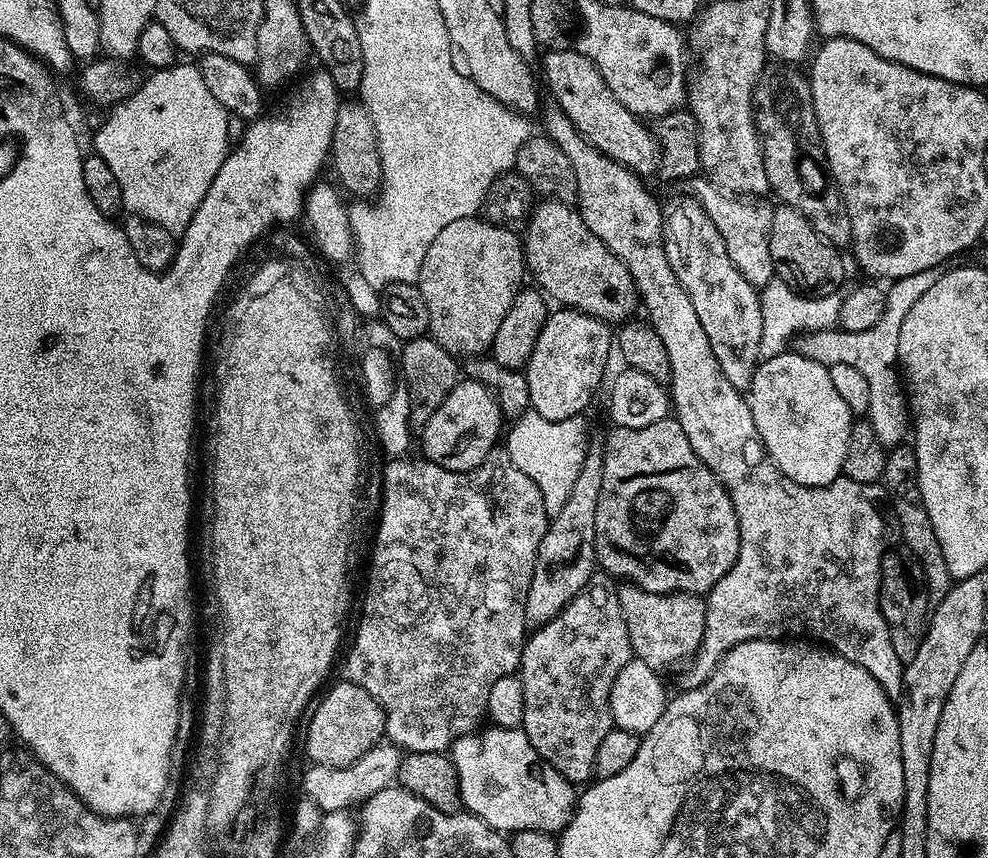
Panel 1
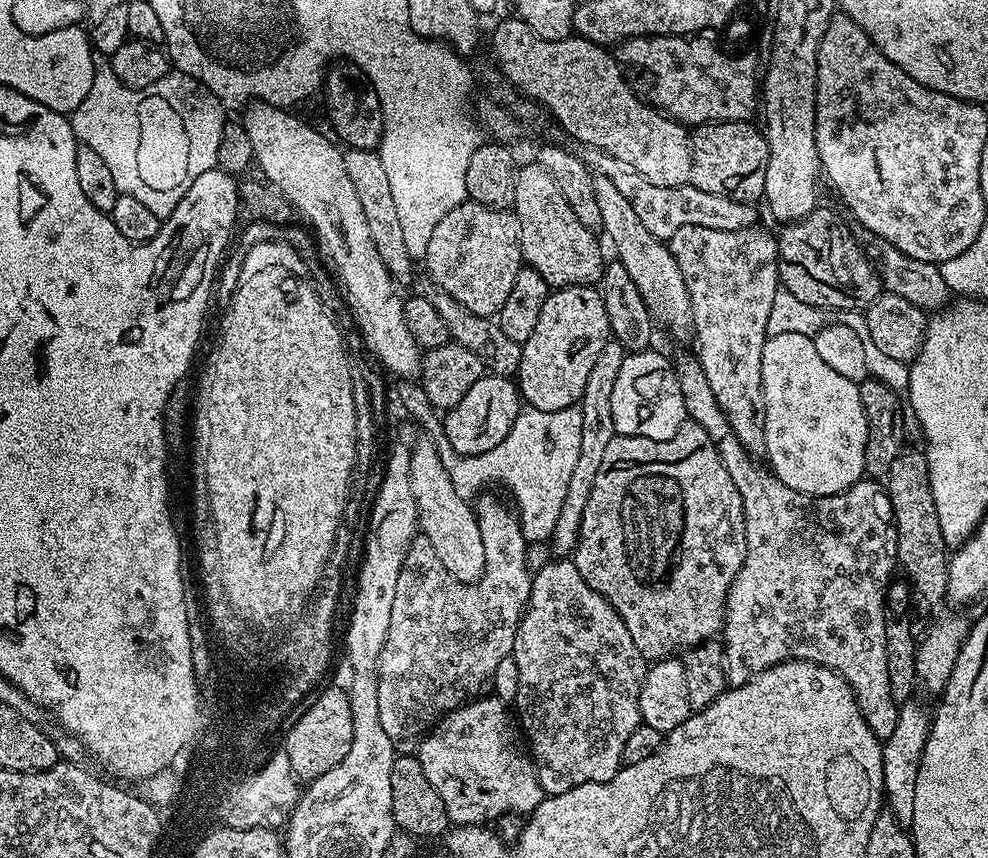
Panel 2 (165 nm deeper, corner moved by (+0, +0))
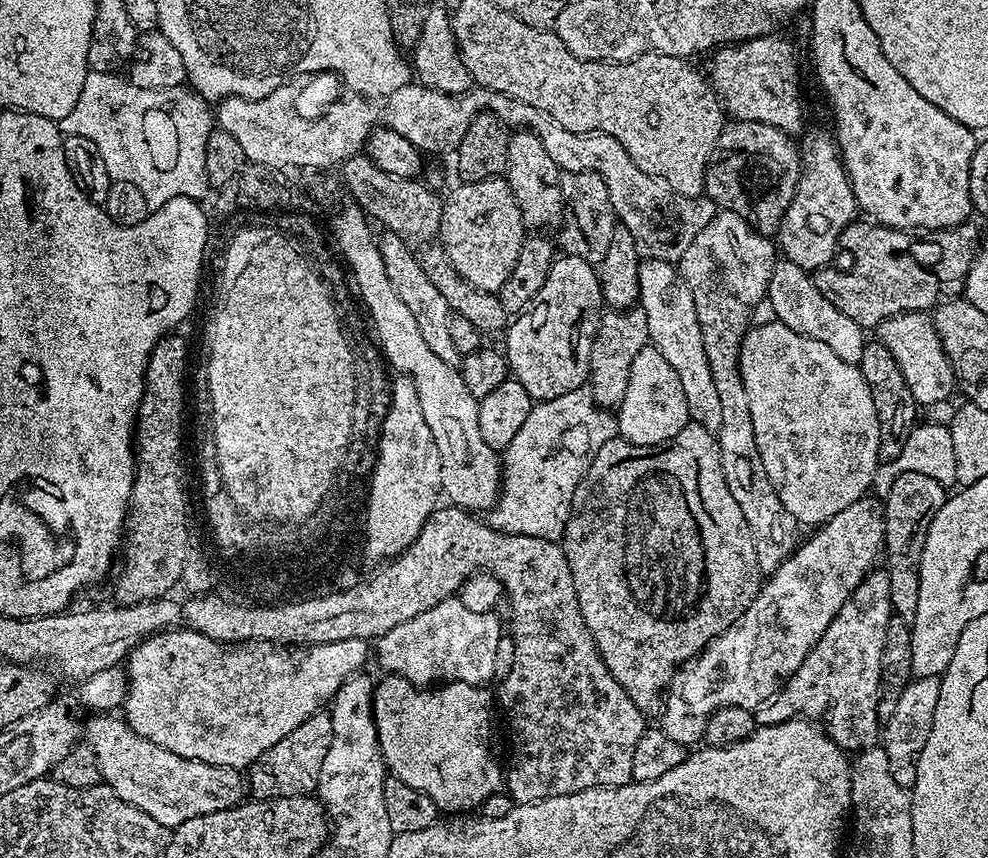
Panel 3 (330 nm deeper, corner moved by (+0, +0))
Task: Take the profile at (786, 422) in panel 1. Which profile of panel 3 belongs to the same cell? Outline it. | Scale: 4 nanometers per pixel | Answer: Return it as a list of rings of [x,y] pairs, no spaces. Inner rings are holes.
[[[775,322],[768,325],[749,327],[744,341],[740,347],[740,373],[742,382],[746,386],[746,398],[750,400],[750,422],[754,424],[754,438],[758,446],[758,454],[762,454],[762,466],[766,466],[766,474],[770,474],[770,482],[774,482],[774,490],[778,498],[782,498],[782,506],[801,525],[812,524],[819,526],[824,524],[834,514],[842,514],[846,506],[865,499],[869,495],[872,479],[880,459],[880,423],[878,414],[874,410],[874,398],[870,398],[870,386],[866,386],[866,378],[862,378],[859,367],[850,362],[842,362],[830,346],[822,342],[814,342],[814,338],[806,338],[786,325]]]

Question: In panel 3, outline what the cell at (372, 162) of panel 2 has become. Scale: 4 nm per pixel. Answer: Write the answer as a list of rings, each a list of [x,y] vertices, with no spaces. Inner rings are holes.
[[[387,230],[381,231],[378,243],[382,254],[382,266],[386,266],[386,278],[390,278],[390,286],[394,286],[398,298],[402,298],[402,303],[409,308],[426,346],[430,346],[430,350],[434,350],[434,354],[438,354],[438,358],[442,358],[442,362],[459,365],[462,357],[450,335],[450,318],[454,315],[452,307],[448,305],[446,298],[442,298],[442,294],[434,286],[434,282],[430,282],[430,278],[426,278],[422,266],[418,266],[414,254],[410,254],[409,248],[402,243],[402,238],[398,238],[398,234]]]

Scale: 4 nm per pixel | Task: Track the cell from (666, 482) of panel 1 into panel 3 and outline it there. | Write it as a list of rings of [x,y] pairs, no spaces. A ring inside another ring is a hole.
[[[689,422],[674,438],[665,444],[638,446],[623,438],[614,438],[594,454],[594,462],[590,462],[590,470],[578,482],[578,490],[574,490],[574,502],[570,506],[570,518],[566,522],[566,530],[562,537],[564,557],[570,566],[570,574],[574,578],[574,590],[578,594],[578,606],[582,610],[582,618],[590,630],[596,643],[596,649],[606,662],[610,674],[630,694],[630,702],[638,706],[645,714],[659,713],[662,708],[662,693],[672,682],[677,668],[688,663],[703,652],[704,647],[716,636],[721,636],[734,621],[754,602],[760,593],[762,573],[758,566],[758,554],[754,550],[754,538],[750,534],[750,526],[746,526],[746,518],[734,502],[734,494],[730,494],[730,486],[726,486],[726,478],[722,474],[720,461],[720,441],[702,426]]]

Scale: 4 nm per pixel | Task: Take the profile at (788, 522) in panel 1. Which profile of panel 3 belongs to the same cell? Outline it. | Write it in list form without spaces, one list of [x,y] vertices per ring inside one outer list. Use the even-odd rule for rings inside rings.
[[[873,570],[806,654],[802,666],[783,681],[778,695],[765,707],[755,709],[757,725],[819,718],[826,725],[828,737],[845,753],[877,747],[882,740],[882,722],[878,718],[882,646],[886,646],[886,626],[893,615],[887,571]]]

